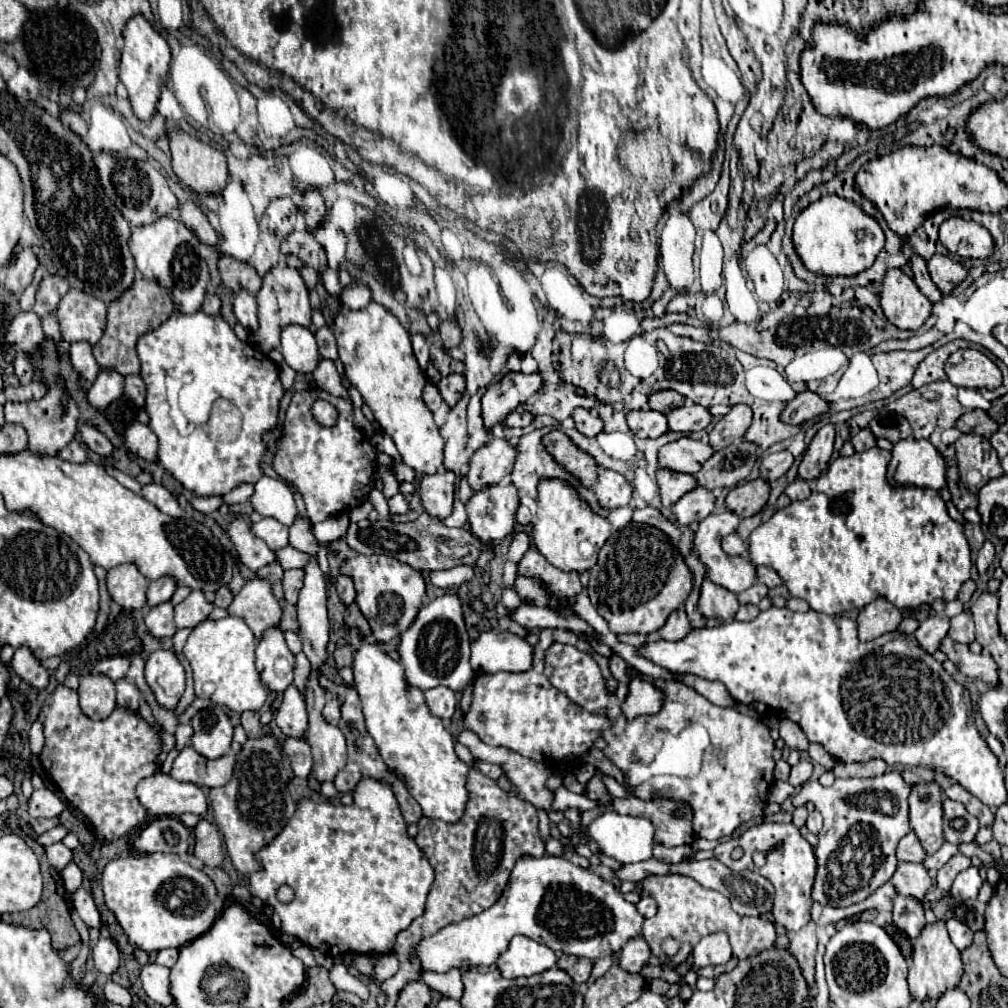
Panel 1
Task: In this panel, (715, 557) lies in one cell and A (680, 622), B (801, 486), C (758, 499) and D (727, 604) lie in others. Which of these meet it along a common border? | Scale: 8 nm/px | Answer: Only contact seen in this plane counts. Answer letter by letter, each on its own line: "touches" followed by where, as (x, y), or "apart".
A: apart
B: apart
C: touches (734, 512)
D: touches (721, 586)

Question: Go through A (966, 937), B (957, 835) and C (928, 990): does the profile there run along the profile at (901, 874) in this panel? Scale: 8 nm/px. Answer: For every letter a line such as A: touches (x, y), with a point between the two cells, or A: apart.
A: apart
B: apart
C: apart

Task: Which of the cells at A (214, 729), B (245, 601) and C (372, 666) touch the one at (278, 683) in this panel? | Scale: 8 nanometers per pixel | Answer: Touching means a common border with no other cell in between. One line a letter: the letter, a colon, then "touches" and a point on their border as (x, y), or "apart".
A: apart
B: touches (266, 631)
C: apart

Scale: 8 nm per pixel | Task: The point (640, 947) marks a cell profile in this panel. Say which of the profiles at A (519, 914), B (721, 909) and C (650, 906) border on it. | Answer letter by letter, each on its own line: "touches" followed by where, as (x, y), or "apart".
A: touches (628, 941)
B: touches (647, 943)
C: apart

